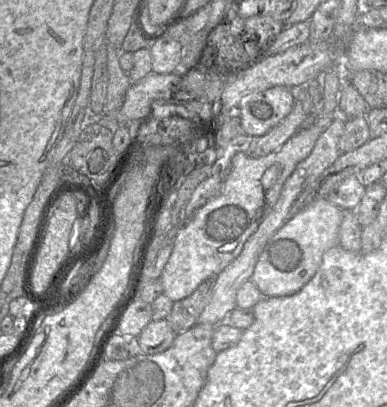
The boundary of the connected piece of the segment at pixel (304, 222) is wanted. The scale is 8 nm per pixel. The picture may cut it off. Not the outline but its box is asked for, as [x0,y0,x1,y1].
[250,196,342,296]

